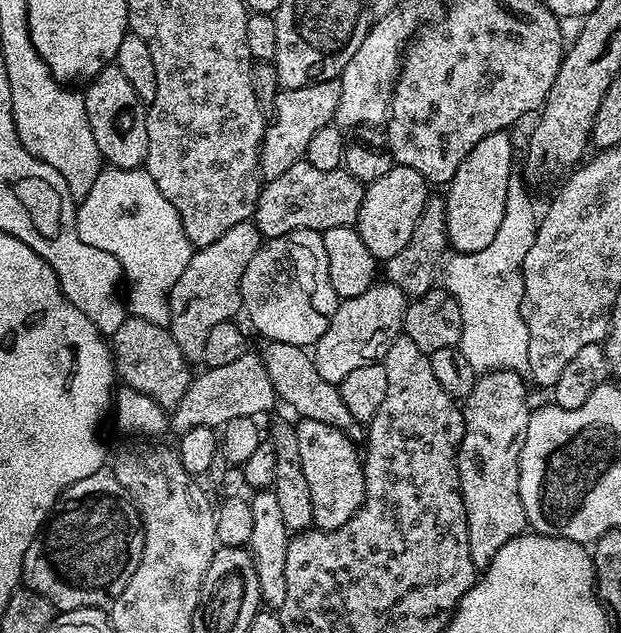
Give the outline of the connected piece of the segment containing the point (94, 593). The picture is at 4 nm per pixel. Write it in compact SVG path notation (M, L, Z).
M103 469L76 481L58 500L50 518L28 545L28 553L24 553L22 583L40 597L48 597L59 612L81 607L106 609L132 581L143 549L138 508L116 481L113 470Z

